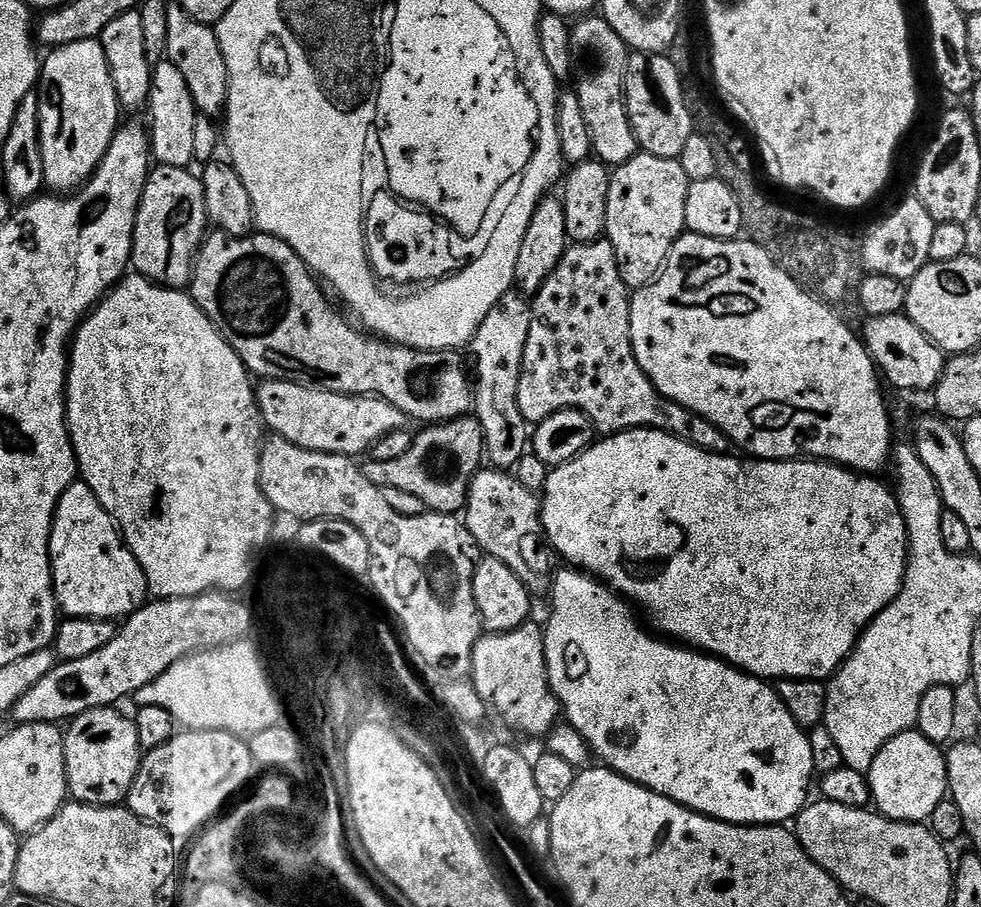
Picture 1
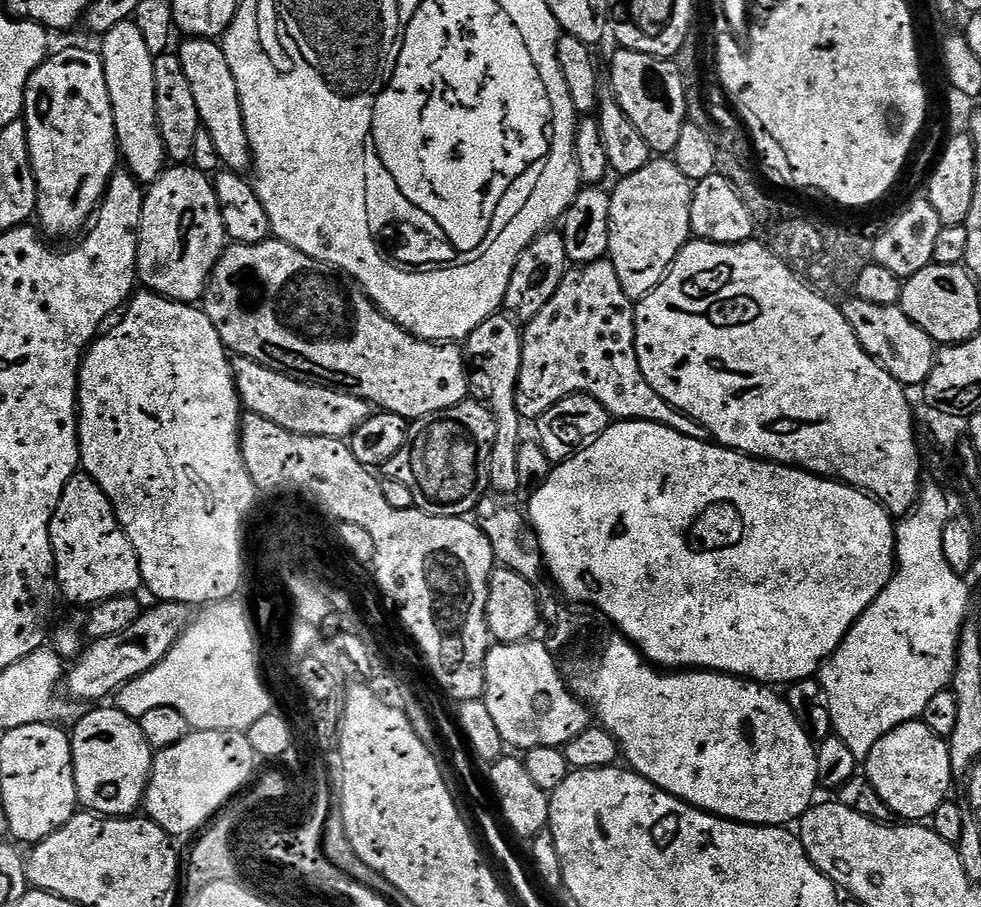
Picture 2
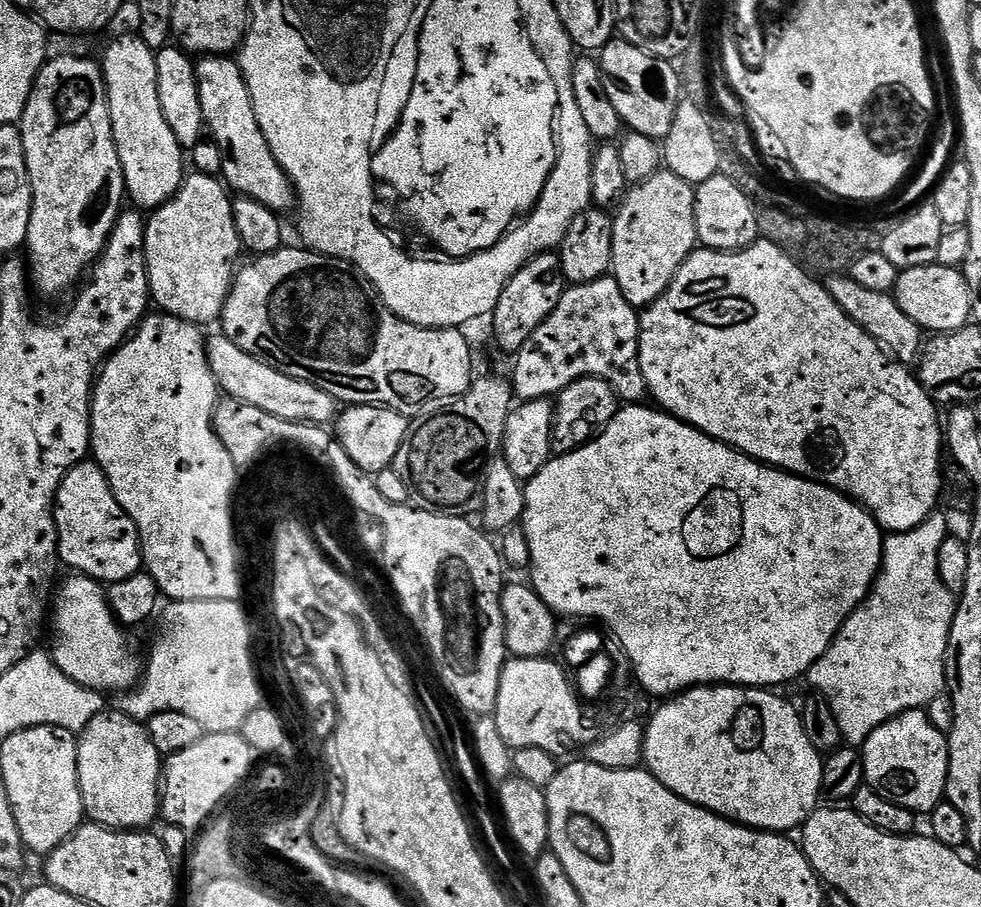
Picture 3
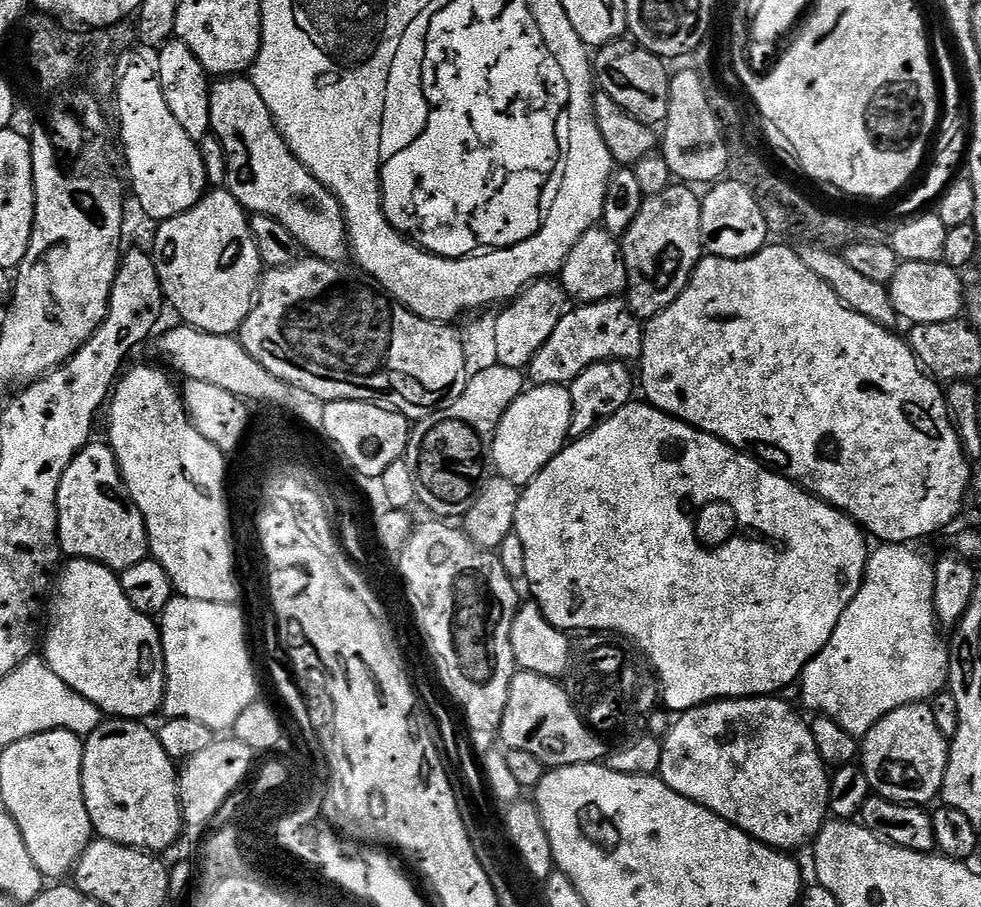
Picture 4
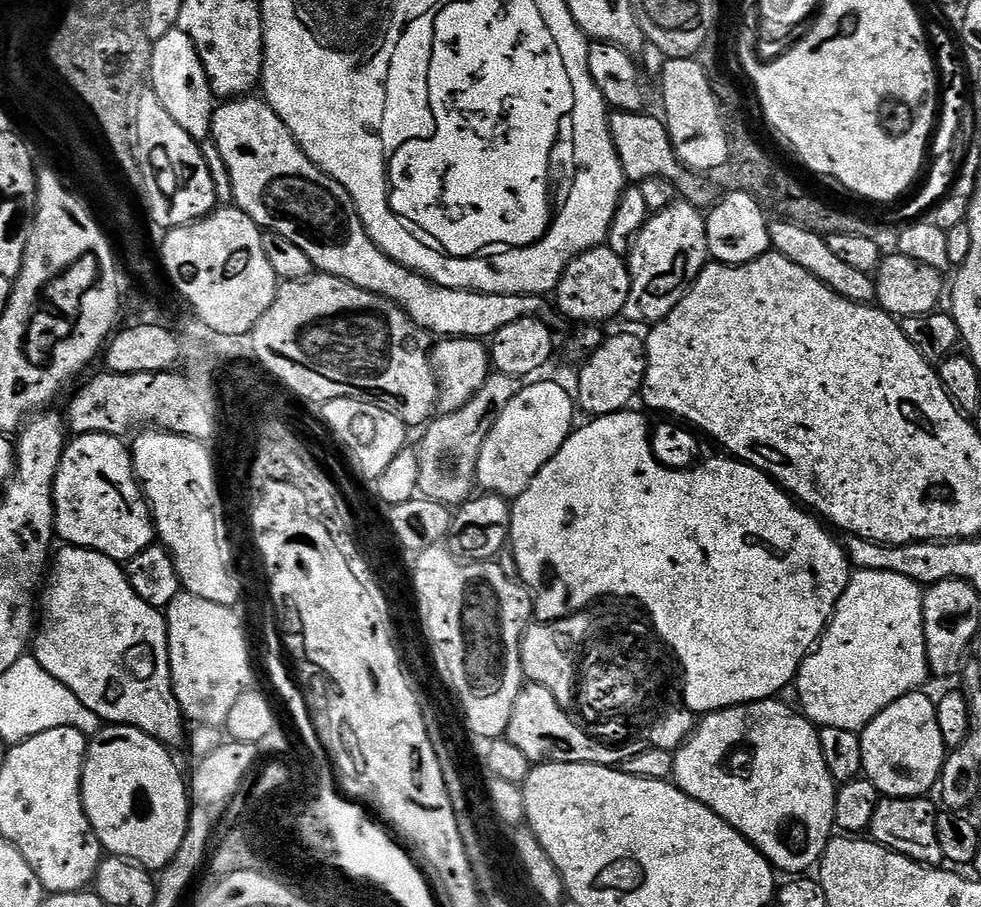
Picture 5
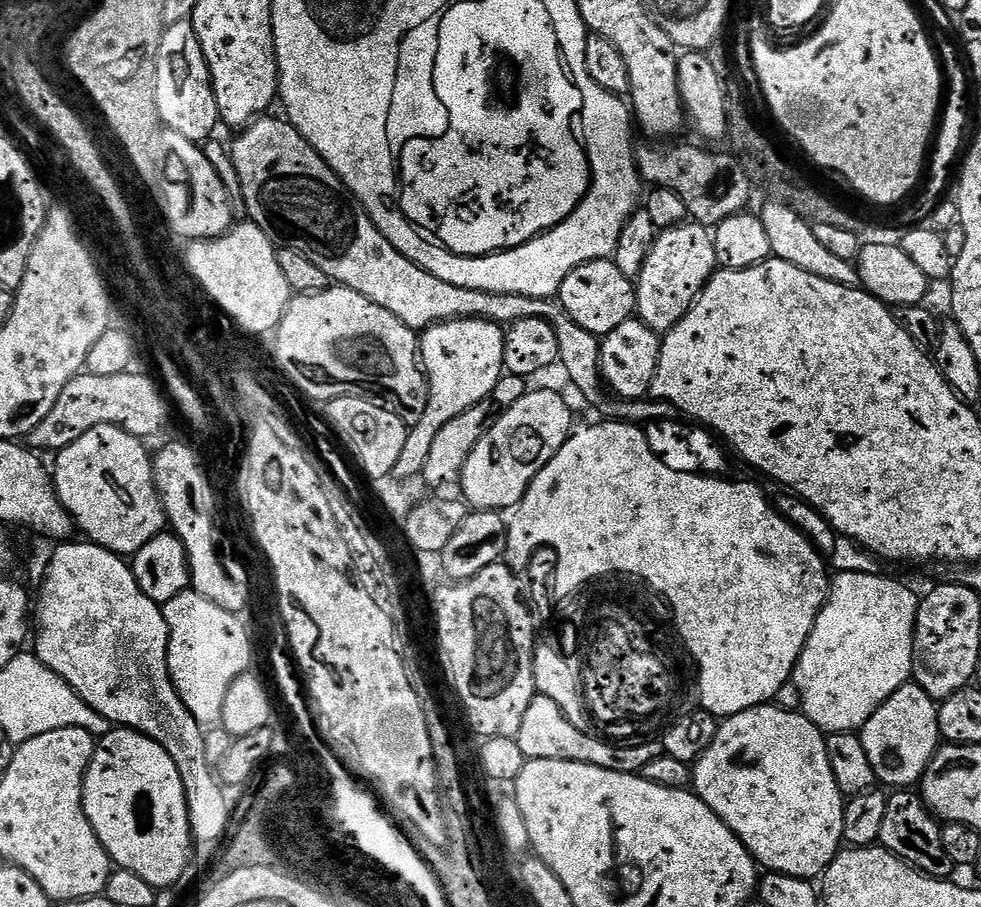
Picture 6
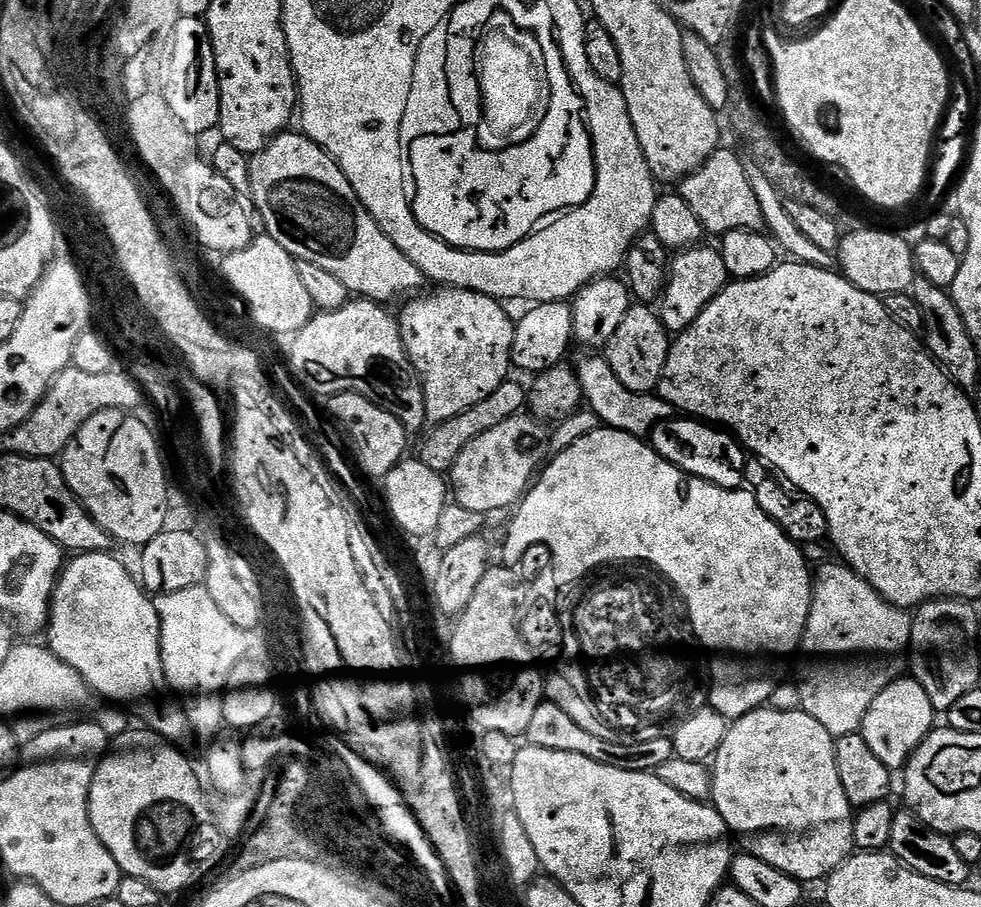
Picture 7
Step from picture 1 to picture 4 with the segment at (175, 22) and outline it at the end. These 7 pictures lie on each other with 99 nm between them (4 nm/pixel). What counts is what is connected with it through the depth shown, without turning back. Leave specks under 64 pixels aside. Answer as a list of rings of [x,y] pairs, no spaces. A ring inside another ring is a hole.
[[[243,75],[220,78],[210,88],[210,122],[212,123],[211,135],[220,139],[222,150],[226,154],[226,170],[228,179],[226,187],[234,194],[234,198],[249,213],[274,218],[274,222],[282,222],[290,234],[300,244],[301,249],[309,257],[318,260],[344,262],[349,259],[348,230],[344,227],[344,211],[338,198],[329,188],[286,146],[282,134],[277,130],[274,118],[262,102],[262,94],[252,85],[251,79]]]

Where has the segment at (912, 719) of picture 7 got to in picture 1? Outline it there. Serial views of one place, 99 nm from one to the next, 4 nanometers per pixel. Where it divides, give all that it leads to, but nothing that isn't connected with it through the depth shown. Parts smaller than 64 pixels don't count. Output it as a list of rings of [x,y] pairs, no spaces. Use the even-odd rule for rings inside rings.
[[[918,730],[890,738],[890,742],[878,750],[878,758],[874,758],[874,766],[870,766],[866,775],[875,811],[888,820],[900,820],[903,824],[928,821],[938,802],[948,796],[948,757],[941,745],[930,742]]]

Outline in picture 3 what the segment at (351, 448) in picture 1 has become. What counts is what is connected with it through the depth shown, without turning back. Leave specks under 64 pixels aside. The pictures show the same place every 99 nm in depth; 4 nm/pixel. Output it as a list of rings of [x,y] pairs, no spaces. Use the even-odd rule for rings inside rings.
[[[217,334],[213,340],[211,337],[207,341],[207,345],[208,363],[212,365],[214,378],[225,397],[258,406],[258,410],[266,410],[266,414],[274,414],[274,418],[282,418],[295,424],[328,426],[337,419],[337,400],[318,385],[290,378],[285,372],[274,370],[274,366],[242,350],[229,336]]]

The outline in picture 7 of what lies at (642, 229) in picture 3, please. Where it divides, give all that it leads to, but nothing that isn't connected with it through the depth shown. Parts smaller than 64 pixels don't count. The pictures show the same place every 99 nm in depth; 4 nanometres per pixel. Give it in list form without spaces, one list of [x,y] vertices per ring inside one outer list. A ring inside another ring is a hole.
[[[697,246],[677,251],[671,257],[666,273],[666,283],[658,301],[658,315],[664,329],[670,334],[685,332],[690,325],[718,298],[718,294],[730,282],[726,262],[722,262],[719,247]]]

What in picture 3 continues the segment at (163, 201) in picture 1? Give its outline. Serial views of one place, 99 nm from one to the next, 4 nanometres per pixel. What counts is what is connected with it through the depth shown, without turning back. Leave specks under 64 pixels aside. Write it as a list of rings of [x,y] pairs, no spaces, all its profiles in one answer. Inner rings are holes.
[[[193,171],[185,175],[184,184],[162,207],[147,217],[144,225],[144,253],[148,285],[152,300],[161,313],[189,320],[191,324],[207,326],[221,319],[232,281],[236,279],[238,265],[242,260],[242,245],[238,238],[238,226],[234,226],[233,197],[223,179]]]

